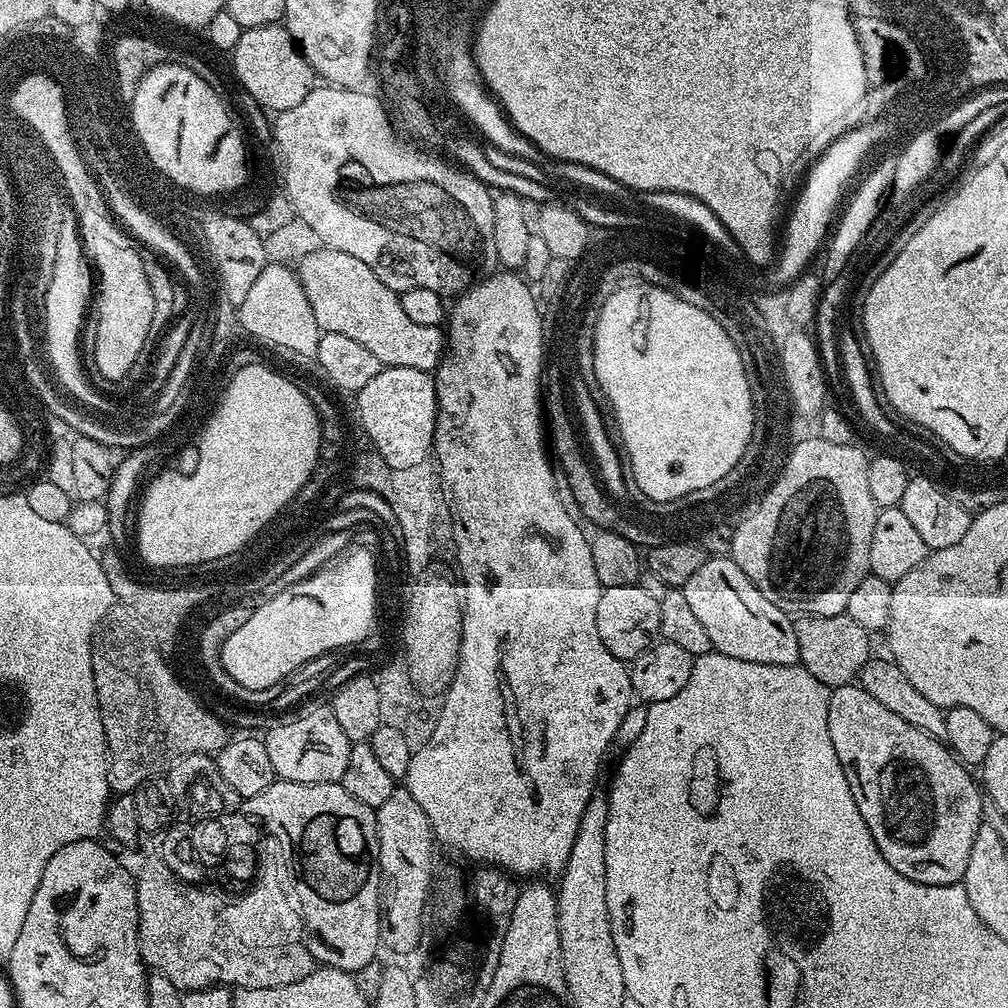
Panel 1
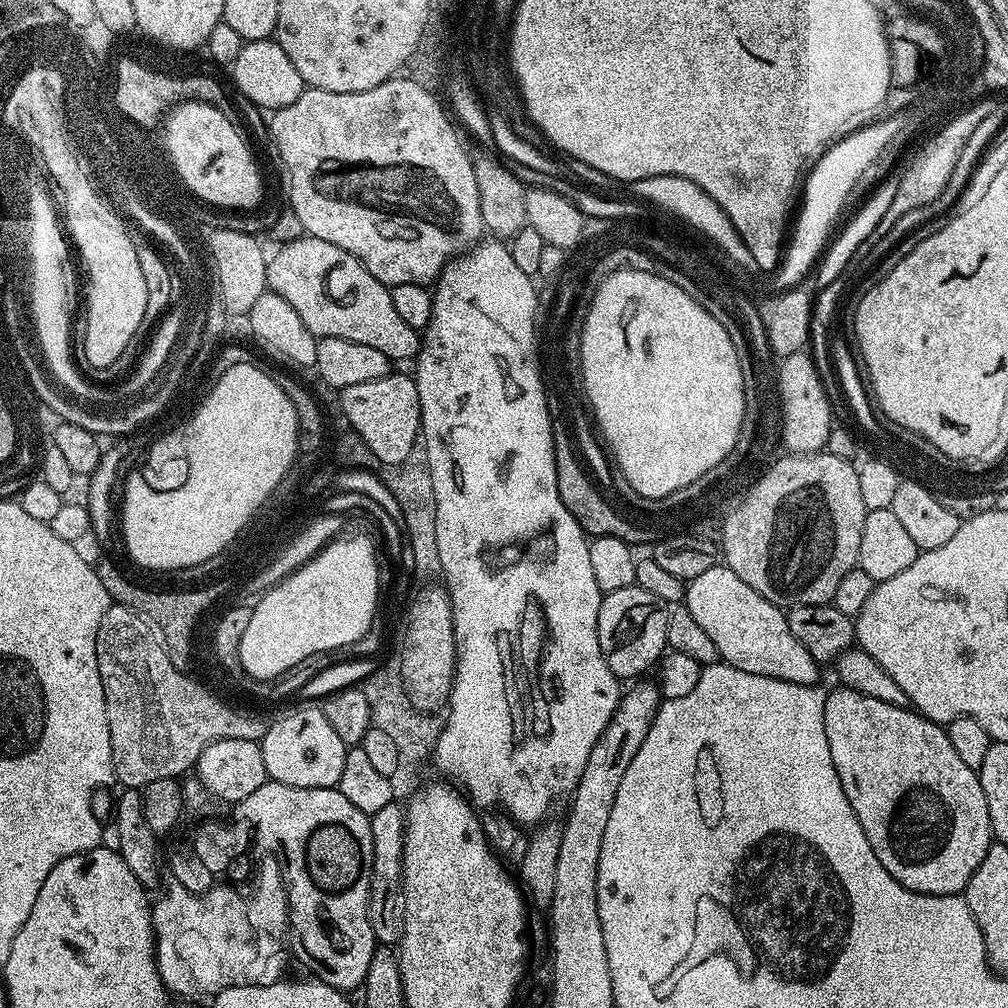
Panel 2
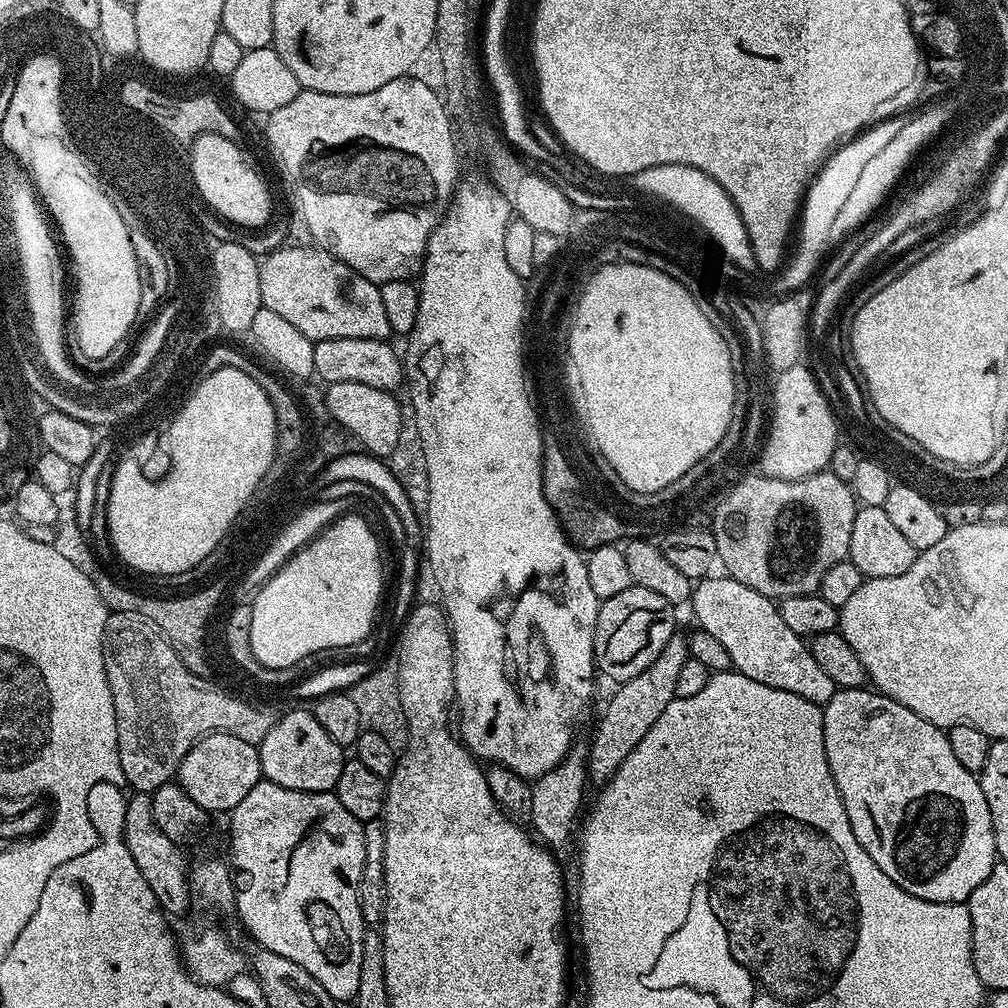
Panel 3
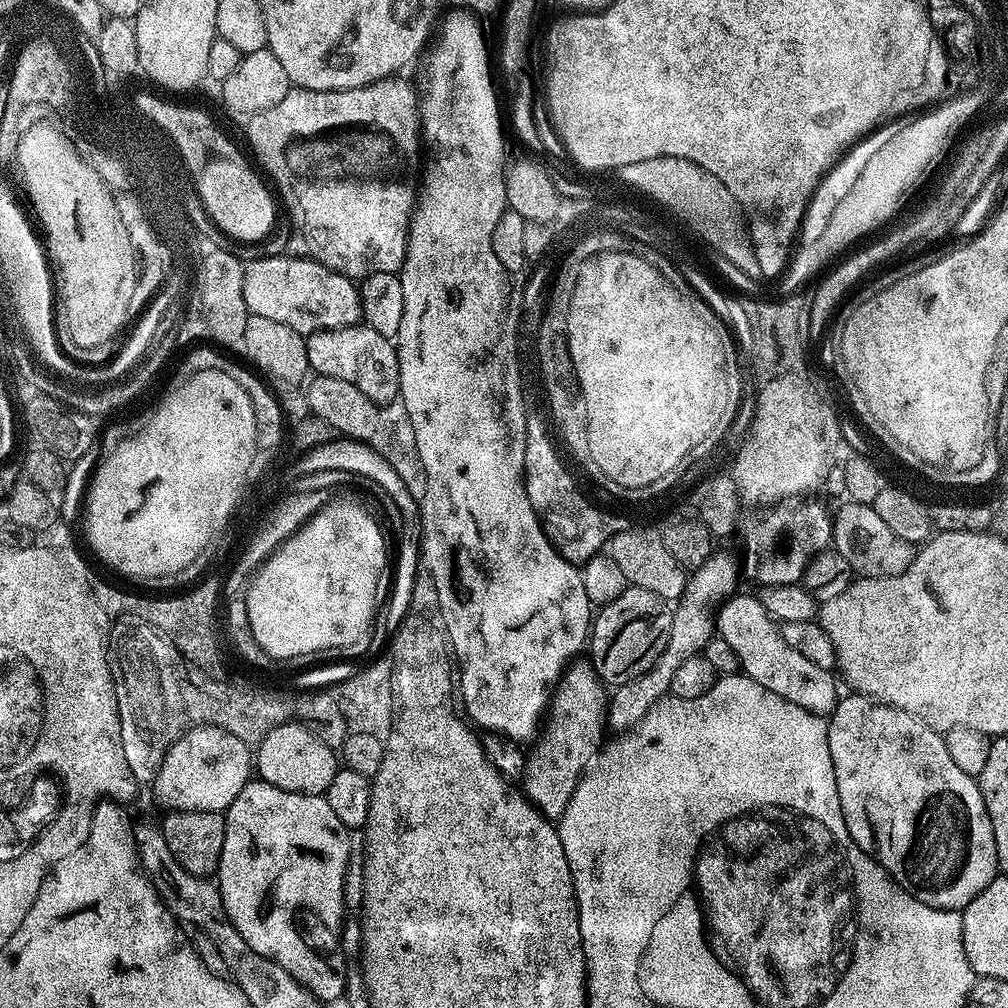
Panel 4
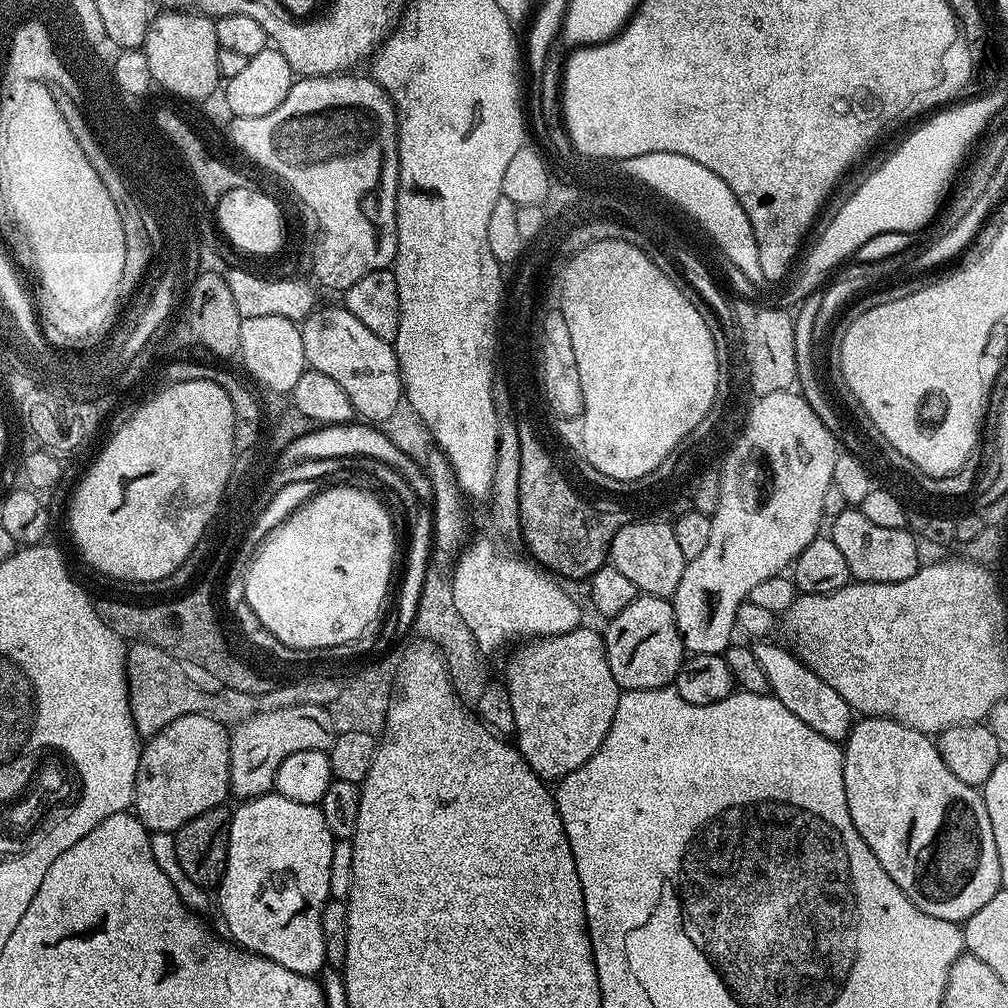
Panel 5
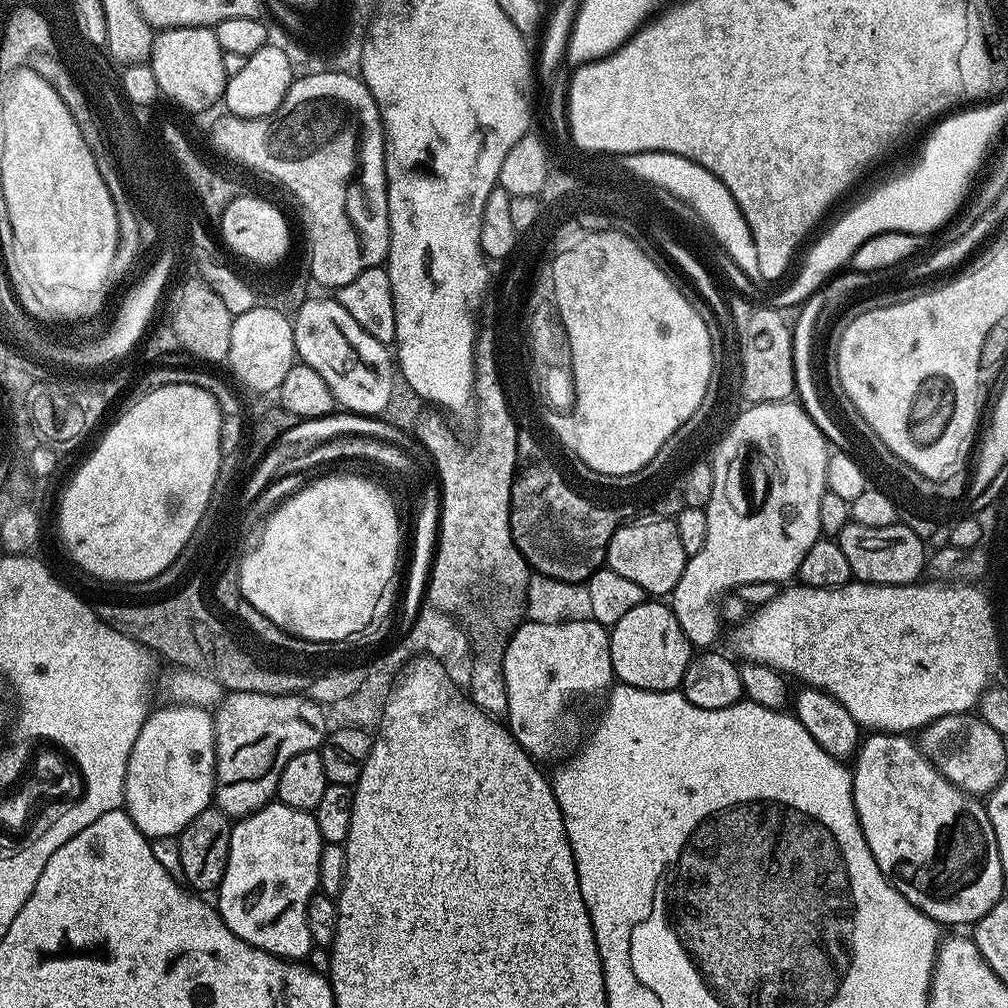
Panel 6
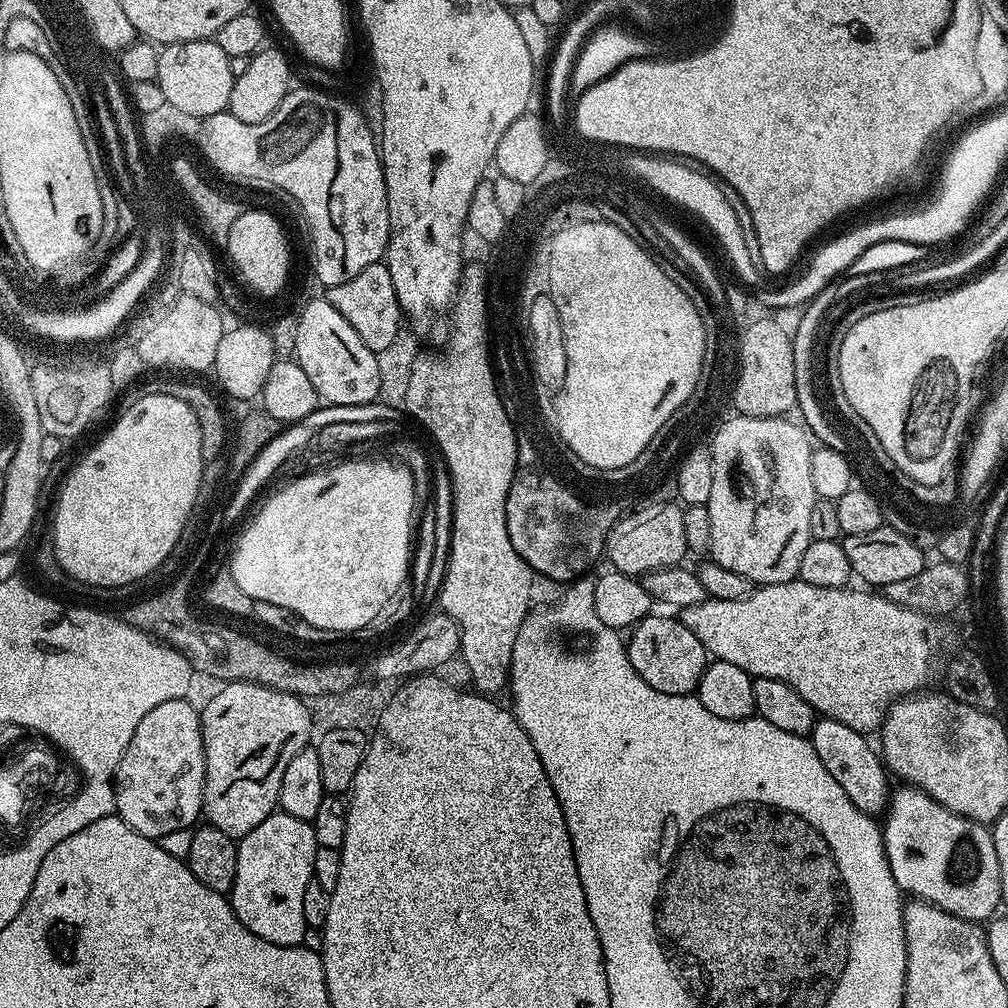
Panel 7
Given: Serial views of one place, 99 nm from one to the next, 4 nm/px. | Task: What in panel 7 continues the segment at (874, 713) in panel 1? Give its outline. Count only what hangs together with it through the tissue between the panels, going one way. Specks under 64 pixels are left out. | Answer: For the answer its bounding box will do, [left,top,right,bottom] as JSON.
[882,786,1001,922]

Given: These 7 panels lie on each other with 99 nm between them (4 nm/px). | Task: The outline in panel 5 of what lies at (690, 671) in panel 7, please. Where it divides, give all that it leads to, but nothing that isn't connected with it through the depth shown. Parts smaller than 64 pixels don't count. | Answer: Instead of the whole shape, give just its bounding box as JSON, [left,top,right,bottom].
[603,595,686,689]

